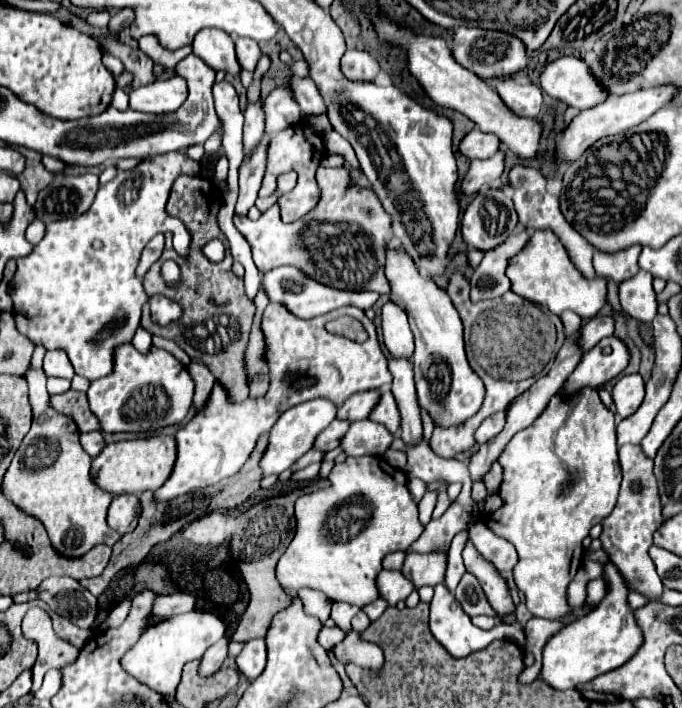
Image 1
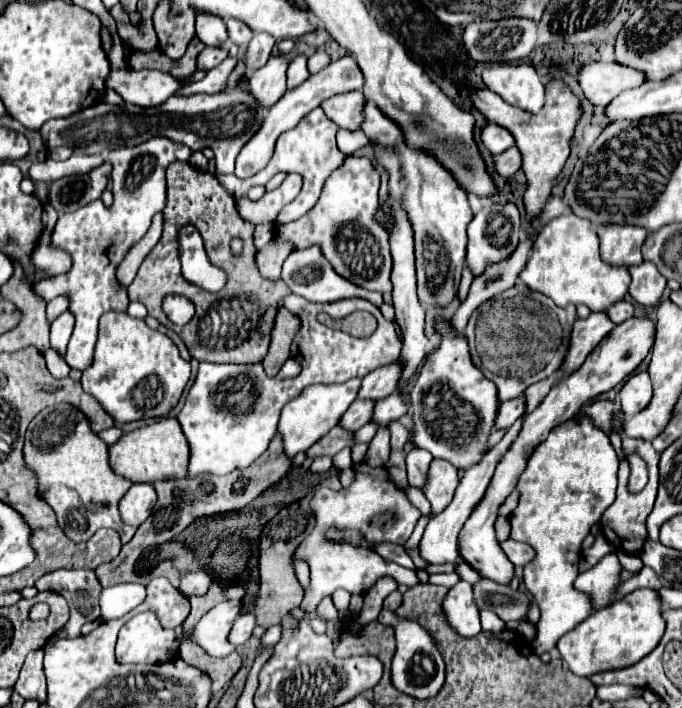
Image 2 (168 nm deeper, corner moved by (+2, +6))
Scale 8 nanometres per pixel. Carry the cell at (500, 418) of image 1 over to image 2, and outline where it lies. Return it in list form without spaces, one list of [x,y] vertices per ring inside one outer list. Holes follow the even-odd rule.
[[[522,397],[500,403],[496,419],[494,419],[494,429],[506,429],[506,427],[510,427],[520,415],[524,415],[524,399]]]

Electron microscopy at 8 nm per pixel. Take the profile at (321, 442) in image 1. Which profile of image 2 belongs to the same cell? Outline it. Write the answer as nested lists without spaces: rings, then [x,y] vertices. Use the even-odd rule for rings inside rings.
[[[356,399],[356,401],[350,405],[350,409],[340,417],[338,427],[346,429],[346,431],[356,431],[356,429],[360,429],[364,423],[370,421],[372,407],[374,407],[374,401]]]

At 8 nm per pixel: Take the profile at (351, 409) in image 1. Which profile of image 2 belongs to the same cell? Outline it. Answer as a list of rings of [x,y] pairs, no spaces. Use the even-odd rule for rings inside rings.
[[[398,363],[378,367],[378,371],[372,371],[362,379],[358,399],[384,399],[394,391],[394,383],[398,383]]]

